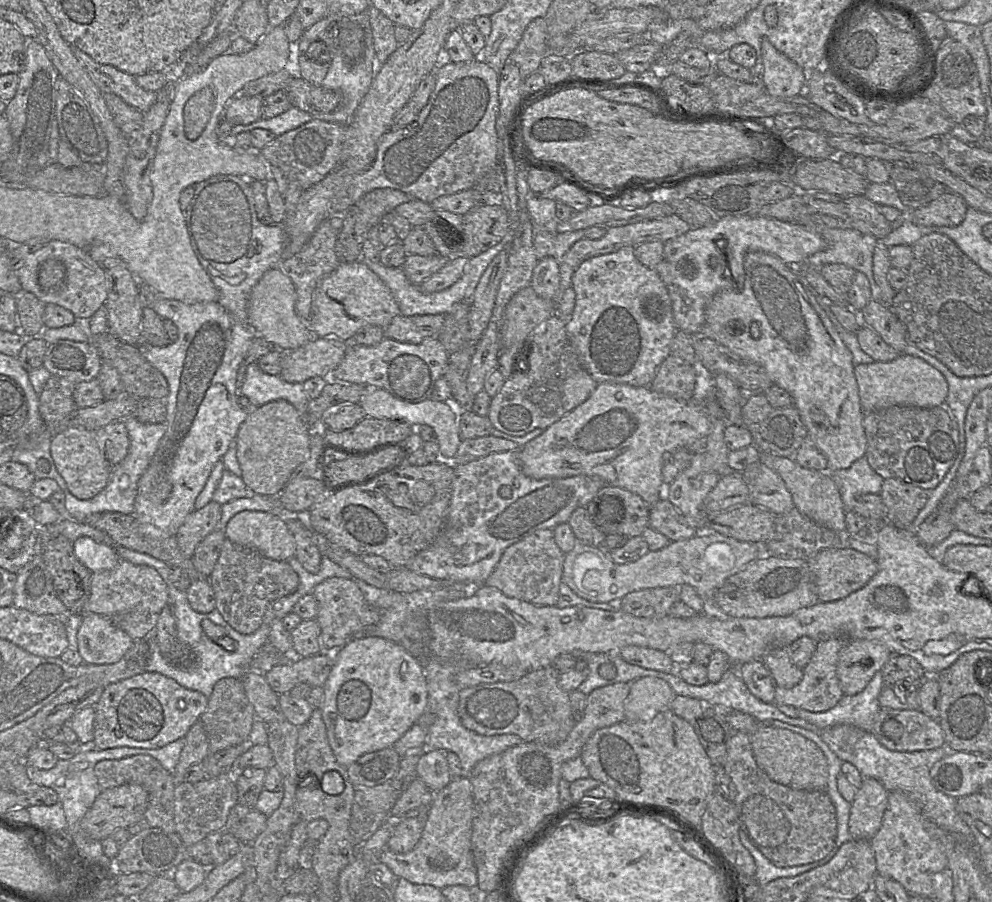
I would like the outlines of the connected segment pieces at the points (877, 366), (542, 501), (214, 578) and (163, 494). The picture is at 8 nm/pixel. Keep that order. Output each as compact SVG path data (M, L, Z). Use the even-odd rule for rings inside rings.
M900 354L890 362L859 364L854 367L854 374L864 415L890 406L943 406L948 396L948 384L941 372L923 359L911 355Z
M519 451L491 453L463 465L454 465L452 496L444 526L435 542L419 552L405 568L445 582L485 585L507 547L537 530L552 530L559 524L567 523L577 508L586 507L606 485L603 480L586 475L533 479L522 471ZM502 486L509 486L512 489L511 497L502 498L499 495Z
M227 538L209 581L215 595L216 609L233 629L244 635L253 634L259 629L273 601L293 594L299 586L299 576L287 561L272 560Z
M156 297L151 308L162 319L171 320L178 329L178 338L167 346L157 347L141 343L139 349L146 360L166 378L169 394L165 399L167 430L145 473L138 482L133 517L140 524L140 532L156 540L176 536L186 517L195 511L195 501L203 490L214 465L234 445L240 426L248 417L237 402L237 374L247 351L256 336L249 323L236 320L217 301L184 303Z

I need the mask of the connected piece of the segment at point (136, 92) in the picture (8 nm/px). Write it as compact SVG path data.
M71 46L71 50L80 66L85 69L102 93L113 93L143 113L156 102L158 93L146 91L138 86L133 76L111 65L95 62L77 47Z

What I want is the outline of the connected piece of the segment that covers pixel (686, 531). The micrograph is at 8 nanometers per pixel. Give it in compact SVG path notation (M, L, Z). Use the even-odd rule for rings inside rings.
M668 499L650 507L648 527L665 535L670 542L689 539L699 533Z

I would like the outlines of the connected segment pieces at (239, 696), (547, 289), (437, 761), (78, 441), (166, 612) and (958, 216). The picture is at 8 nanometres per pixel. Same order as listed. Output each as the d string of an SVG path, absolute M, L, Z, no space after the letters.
M237 678L220 679L208 697L206 711L200 717L208 739L209 753L214 754L226 748L247 743L256 720L254 708L245 694L242 680Z
M551 256L538 260L530 286L542 298L556 301L559 305L561 296L559 262Z
M426 749L416 765L416 776L433 792L439 792L452 780L446 753L438 749Z
M72 427L56 436L50 443L50 454L58 473L76 498L89 500L99 494L109 483L112 467L96 442L94 431Z
M169 601L162 609L156 627L156 643L163 657L179 669L188 669L196 661L191 647L181 642L177 636L174 606Z
M947 191L925 206L912 210L909 218L920 226L955 227L962 223L968 205L960 195Z

